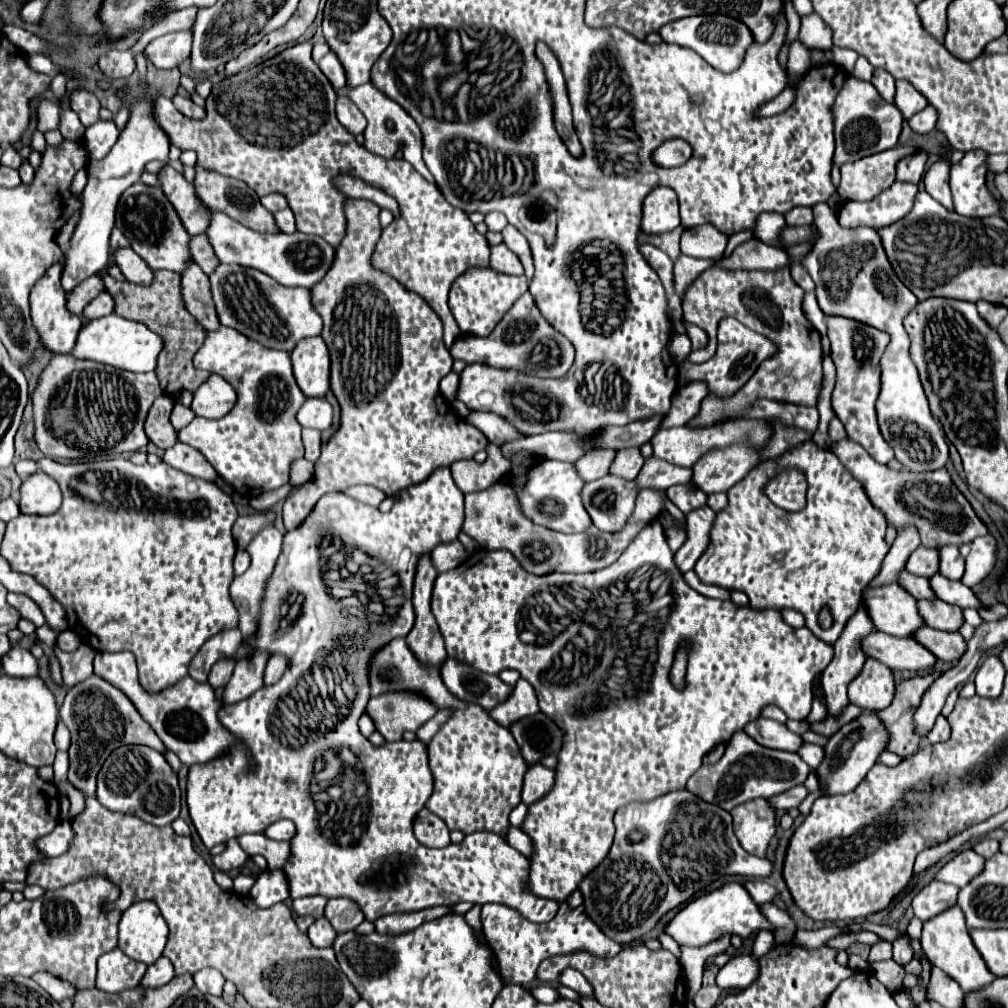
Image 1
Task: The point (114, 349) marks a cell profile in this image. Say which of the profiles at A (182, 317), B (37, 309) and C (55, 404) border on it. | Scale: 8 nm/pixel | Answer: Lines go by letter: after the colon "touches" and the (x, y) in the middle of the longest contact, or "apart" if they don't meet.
A: touches (147, 327)
B: touches (76, 338)
C: touches (110, 365)

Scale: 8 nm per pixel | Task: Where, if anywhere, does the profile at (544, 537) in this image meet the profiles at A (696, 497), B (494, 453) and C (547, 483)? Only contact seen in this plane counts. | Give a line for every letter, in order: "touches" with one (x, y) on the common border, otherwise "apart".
A: touches (674, 504)
B: touches (484, 489)
C: touches (544, 525)

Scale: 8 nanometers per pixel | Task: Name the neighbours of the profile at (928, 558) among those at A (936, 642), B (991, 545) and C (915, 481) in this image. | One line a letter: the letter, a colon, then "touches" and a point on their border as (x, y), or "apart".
A: apart
B: apart
C: touches (929, 547)

